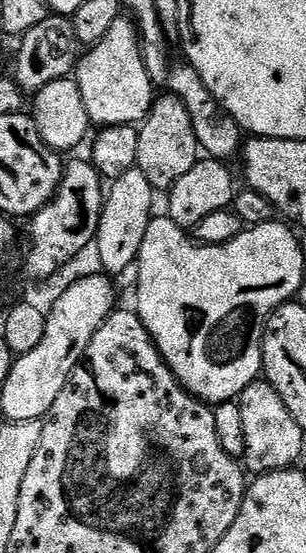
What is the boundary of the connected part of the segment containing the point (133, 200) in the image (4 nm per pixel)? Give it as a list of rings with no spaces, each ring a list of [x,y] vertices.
[[[138,168],[125,172],[125,176],[114,179],[110,183],[103,203],[103,215],[99,221],[99,232],[95,235],[94,249],[99,249],[99,262],[108,275],[116,276],[122,270],[136,265],[141,248],[141,240],[145,240],[145,228],[149,228],[152,220],[151,207],[156,190]]]

